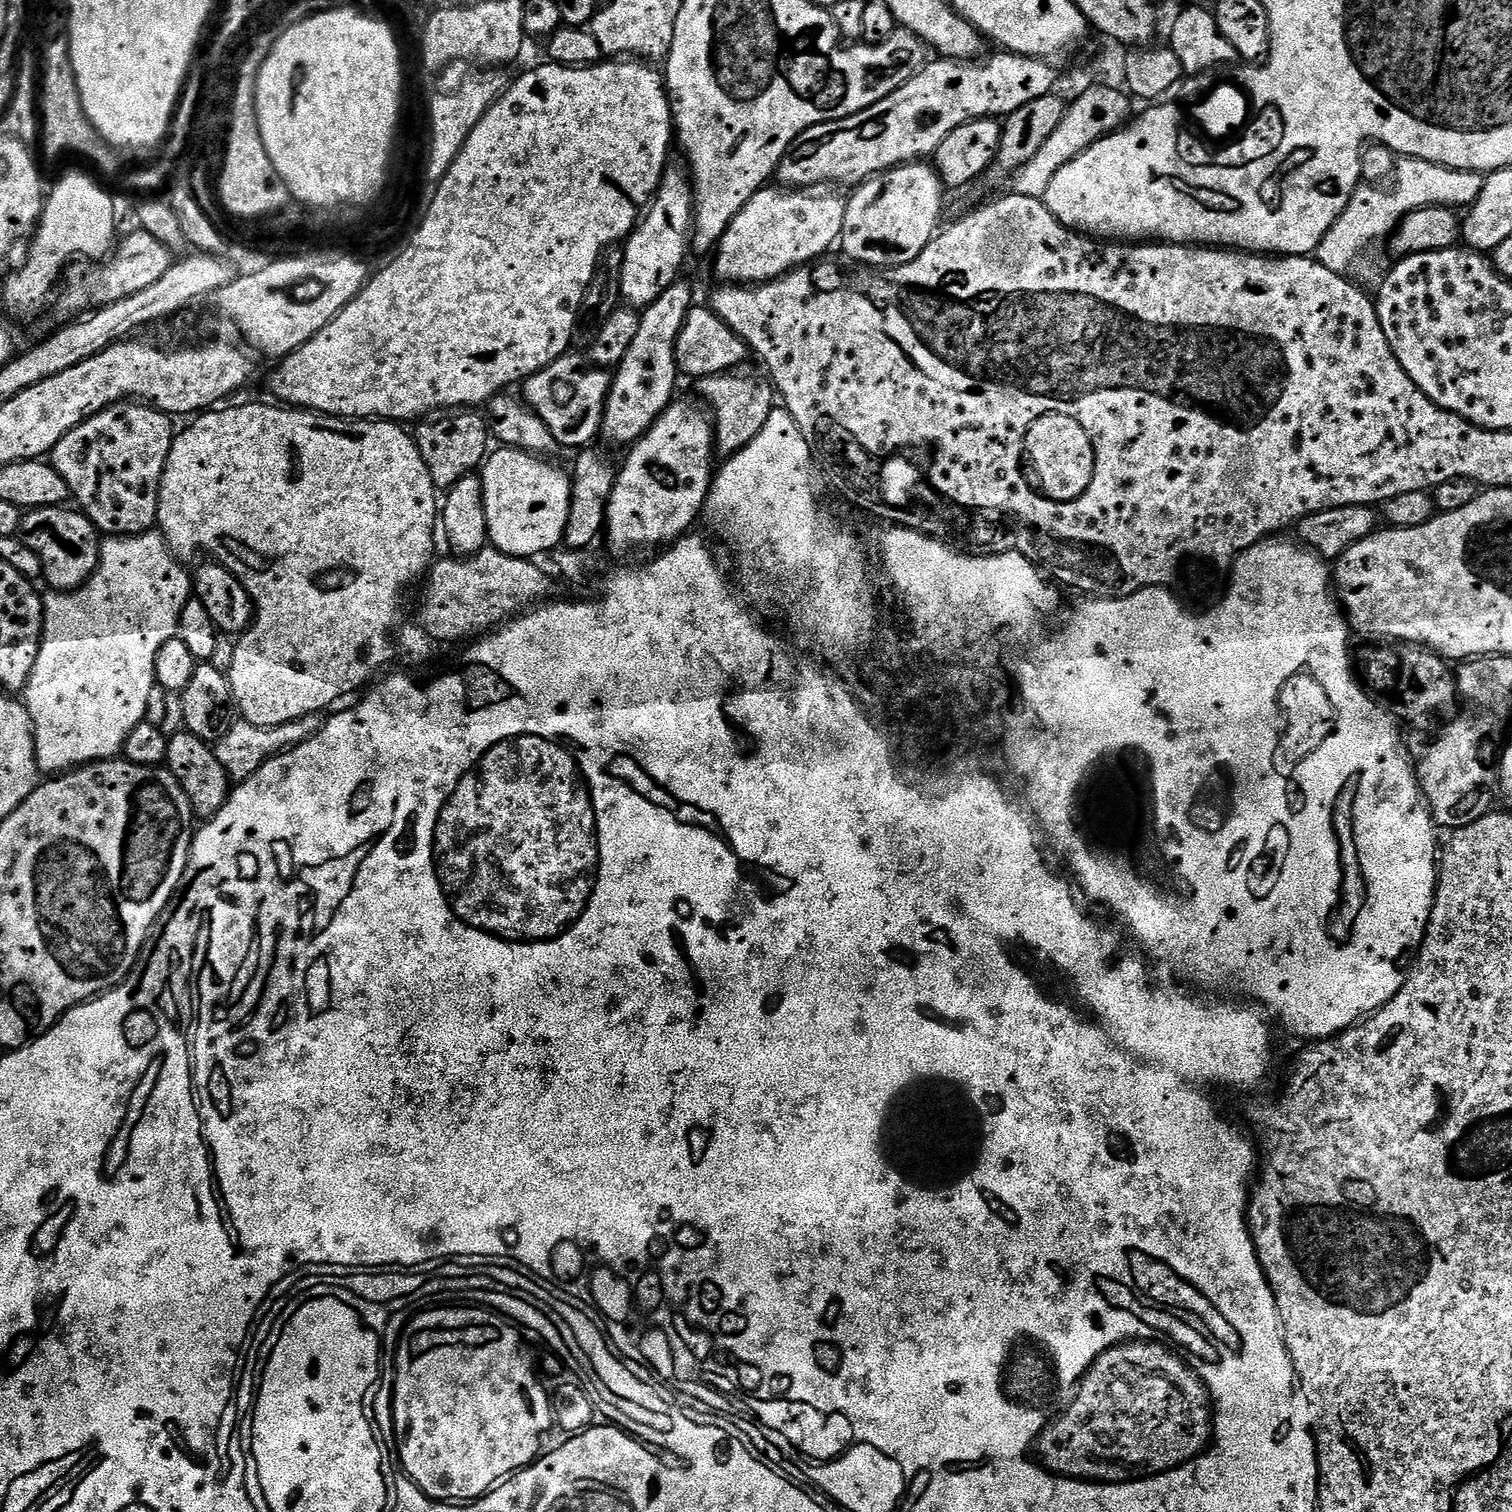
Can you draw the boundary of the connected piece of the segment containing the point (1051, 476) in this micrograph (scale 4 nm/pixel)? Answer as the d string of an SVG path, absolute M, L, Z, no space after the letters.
M1042 415L1038 418L1024 439L1024 454L1030 460L1032 470L1038 480L1041 495L1050 494L1054 498L1072 498L1085 489L1088 478L1094 474L1093 443L1078 420L1069 415Z

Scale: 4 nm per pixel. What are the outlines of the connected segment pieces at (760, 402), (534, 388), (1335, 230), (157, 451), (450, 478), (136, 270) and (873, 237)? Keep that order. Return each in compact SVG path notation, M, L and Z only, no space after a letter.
M725 374L722 376L701 376L695 381L700 391L699 399L706 402L716 426L716 442L714 445L721 457L733 456L740 452L766 426L778 396L772 387L771 379L759 380L756 376L736 376L740 374Z
M565 354L555 360L550 366L537 372L534 376L529 376L523 383L523 399L528 403L528 407L536 412L550 426L550 434L560 443L561 449L576 448L583 450L593 443L595 436L601 435L604 426L604 407L608 401L608 395L612 389L612 376L607 369L598 369L593 366L583 355L572 356Z
M1404 158L1395 165L1395 180L1396 185L1389 192L1383 192L1380 186L1361 186L1356 189L1346 206L1346 210L1342 210L1342 214L1336 219L1334 226L1330 226L1330 230L1326 230L1322 242L1315 250L1314 258L1322 266L1326 266L1326 270L1334 270L1340 276L1348 276L1351 273L1351 268L1359 266L1360 259L1368 252L1368 247L1371 244L1378 243L1379 240L1387 241L1392 233L1395 232L1396 225L1399 224L1402 217L1414 210L1429 206L1472 205L1478 198L1478 194L1482 194L1485 177L1478 172L1463 172L1457 168L1444 168L1440 164L1431 164L1425 160Z
M143 402L114 404L79 424L50 453L50 463L67 482L79 509L88 517L97 531L109 536L136 536L151 531L156 525L157 504L160 497L162 474L170 458L174 439L173 421Z
M462 412L453 415L456 416L454 418L440 422L432 420L418 426L421 427L415 432L414 439L438 490L452 488L461 478L471 475L483 465L490 450L490 426L485 417L483 419L476 414L478 413Z
M135 230L128 237L117 243L111 256L103 262L85 263L85 268L80 268L72 277L67 277L60 296L60 308L68 318L76 318L81 314L91 313L97 308L104 308L107 304L118 302L122 298L130 298L130 294L138 294L138 290L146 290L146 286L158 282L166 270L174 263L174 253L154 234L146 234L142 230Z
M913 162L889 168L865 180L853 192L856 193L847 197L844 206L838 248L850 259L857 260L857 265L872 270L906 266L926 250L941 227L946 189L931 163Z

